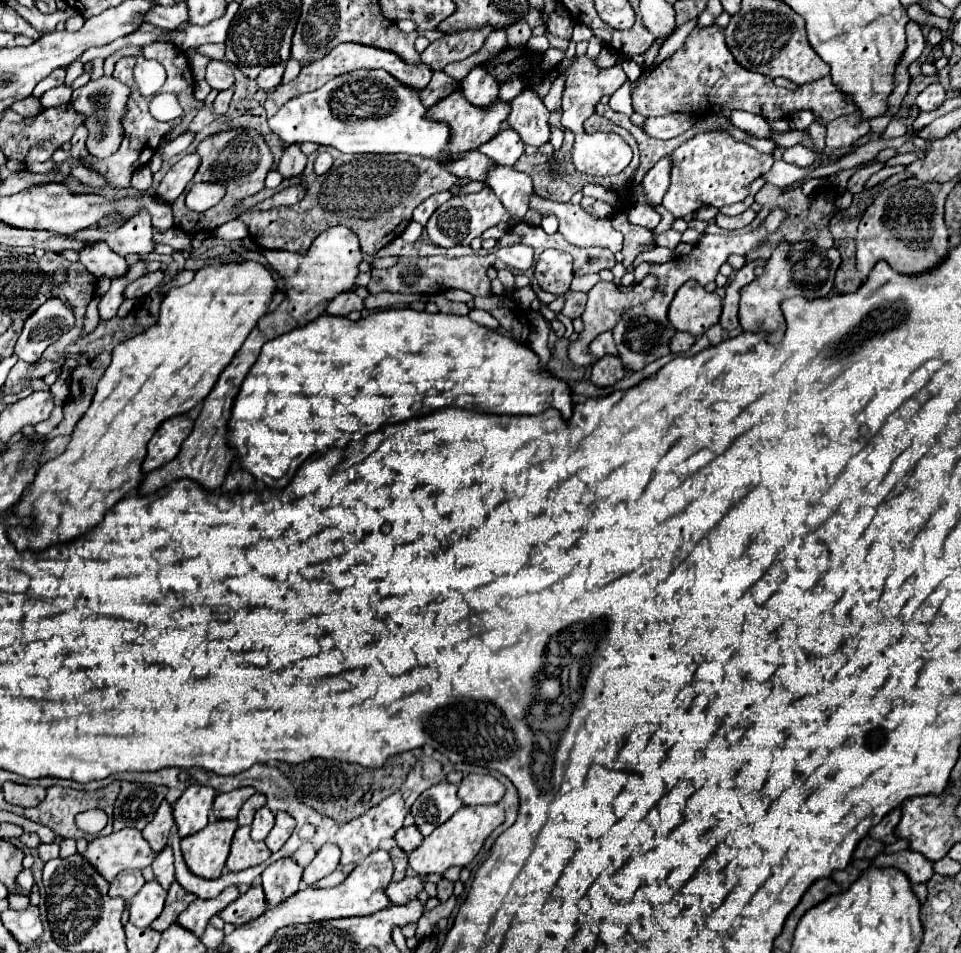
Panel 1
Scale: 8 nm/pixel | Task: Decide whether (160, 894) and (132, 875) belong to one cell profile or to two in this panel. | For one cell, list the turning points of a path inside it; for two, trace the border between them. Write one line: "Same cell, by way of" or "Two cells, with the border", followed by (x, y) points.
Two cells, with the border (129, 922), (128, 903), (144, 886), (145, 881)

